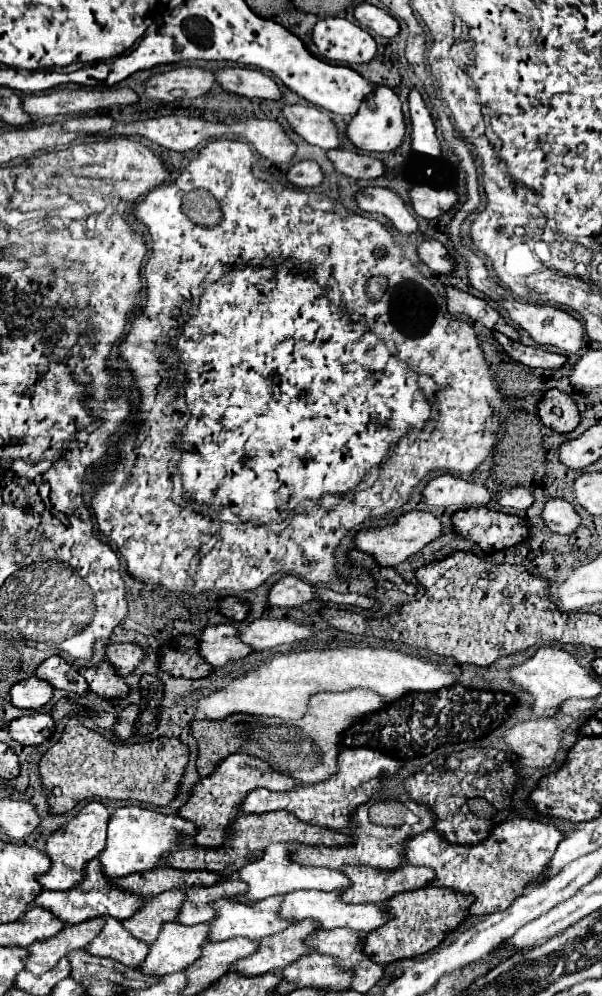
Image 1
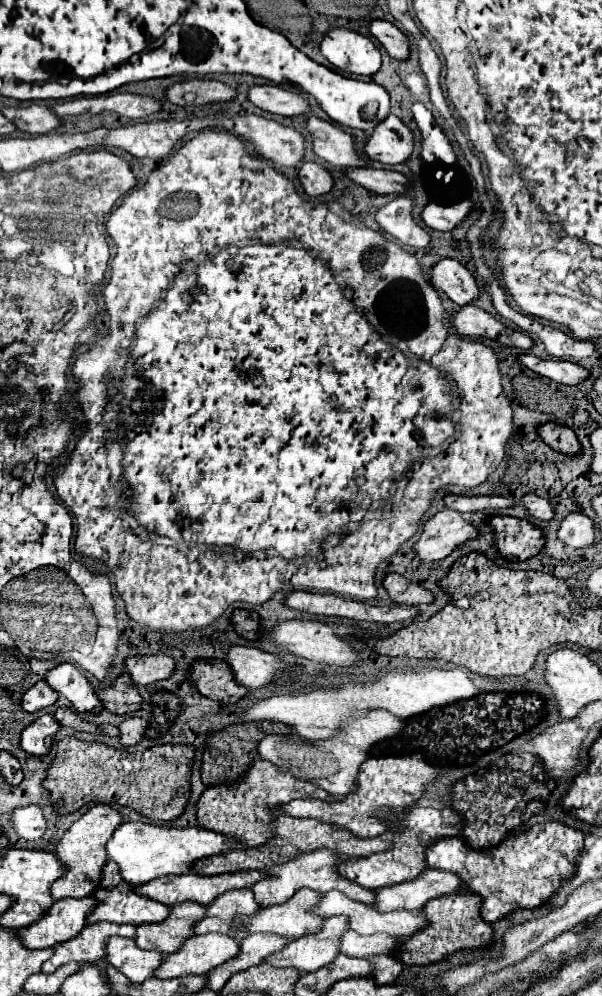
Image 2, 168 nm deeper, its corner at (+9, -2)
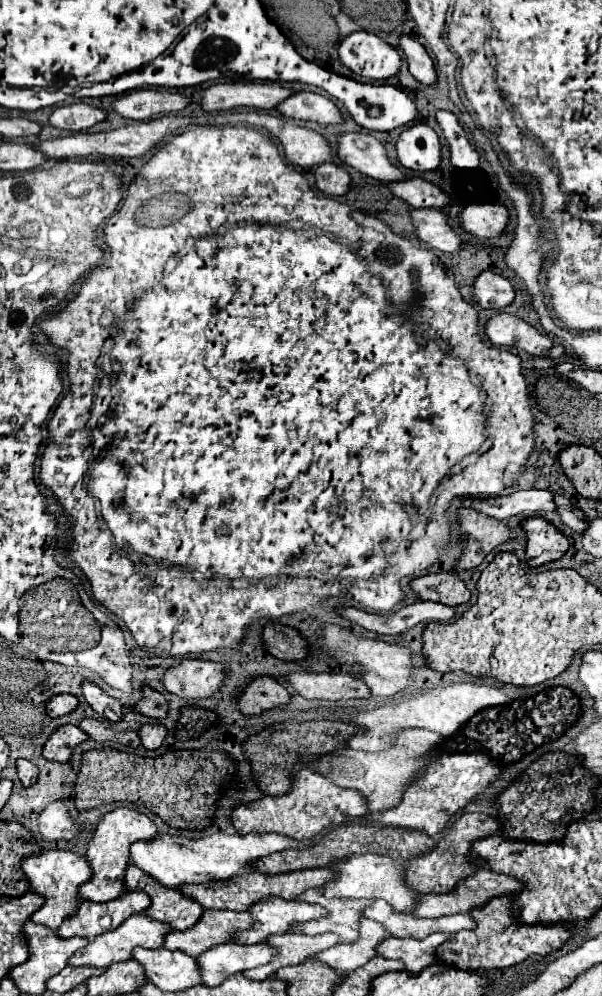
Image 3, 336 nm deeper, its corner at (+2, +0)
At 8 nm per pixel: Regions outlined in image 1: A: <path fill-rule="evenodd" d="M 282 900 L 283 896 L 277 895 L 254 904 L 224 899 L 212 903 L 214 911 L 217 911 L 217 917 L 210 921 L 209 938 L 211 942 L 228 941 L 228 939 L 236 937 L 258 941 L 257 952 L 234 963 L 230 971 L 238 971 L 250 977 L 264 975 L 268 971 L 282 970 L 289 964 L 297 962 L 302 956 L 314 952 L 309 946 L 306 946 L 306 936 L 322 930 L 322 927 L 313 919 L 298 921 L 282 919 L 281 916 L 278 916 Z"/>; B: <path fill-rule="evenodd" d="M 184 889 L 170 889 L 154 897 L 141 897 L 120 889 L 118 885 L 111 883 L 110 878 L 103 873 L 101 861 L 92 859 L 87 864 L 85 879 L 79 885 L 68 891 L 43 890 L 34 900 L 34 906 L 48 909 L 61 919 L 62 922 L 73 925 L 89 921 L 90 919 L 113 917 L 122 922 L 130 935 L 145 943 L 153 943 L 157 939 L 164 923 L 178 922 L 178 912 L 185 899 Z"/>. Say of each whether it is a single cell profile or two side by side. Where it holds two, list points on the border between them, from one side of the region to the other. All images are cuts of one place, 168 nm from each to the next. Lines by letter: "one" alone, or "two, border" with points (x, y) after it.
A: two, border (297, 921), (290, 923), (282, 930), (269, 936), (264, 936), (258, 941)
B: two, border (145, 899), (134, 914), (121, 921)

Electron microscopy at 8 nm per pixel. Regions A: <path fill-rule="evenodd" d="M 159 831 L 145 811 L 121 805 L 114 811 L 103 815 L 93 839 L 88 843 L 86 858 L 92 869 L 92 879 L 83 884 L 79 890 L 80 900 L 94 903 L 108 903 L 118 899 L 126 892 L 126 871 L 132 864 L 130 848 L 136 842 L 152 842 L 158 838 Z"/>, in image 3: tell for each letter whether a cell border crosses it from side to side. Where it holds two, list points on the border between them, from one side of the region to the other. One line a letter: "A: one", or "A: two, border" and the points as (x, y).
A: one

